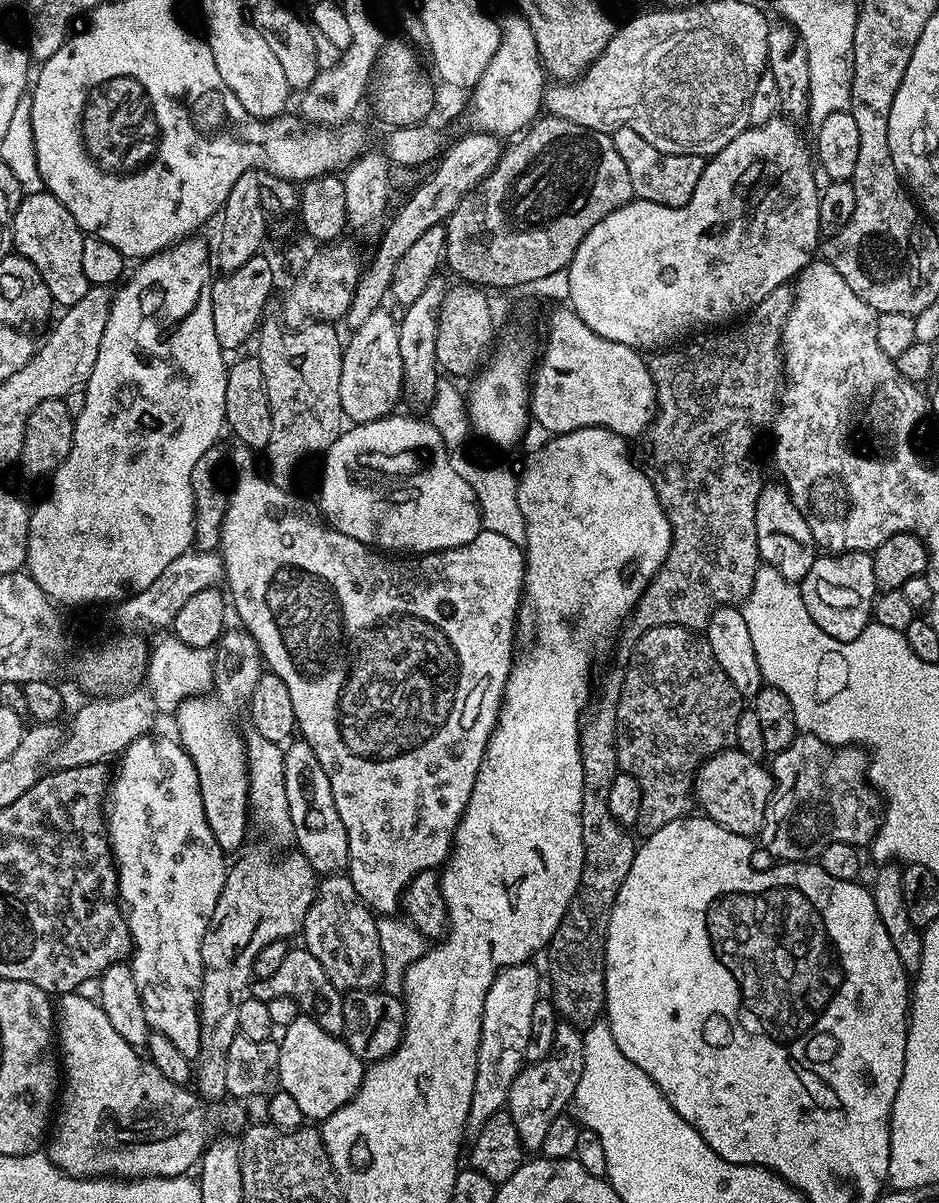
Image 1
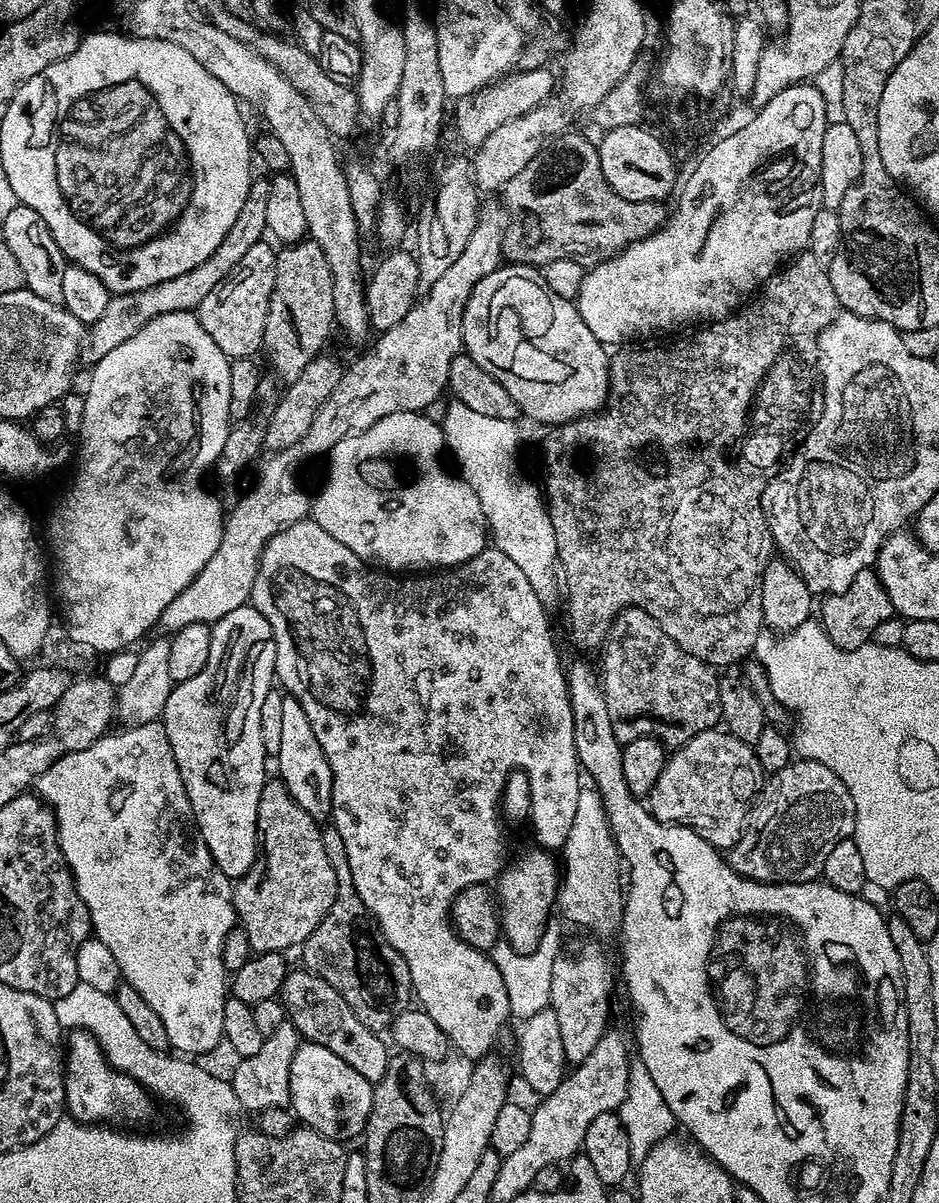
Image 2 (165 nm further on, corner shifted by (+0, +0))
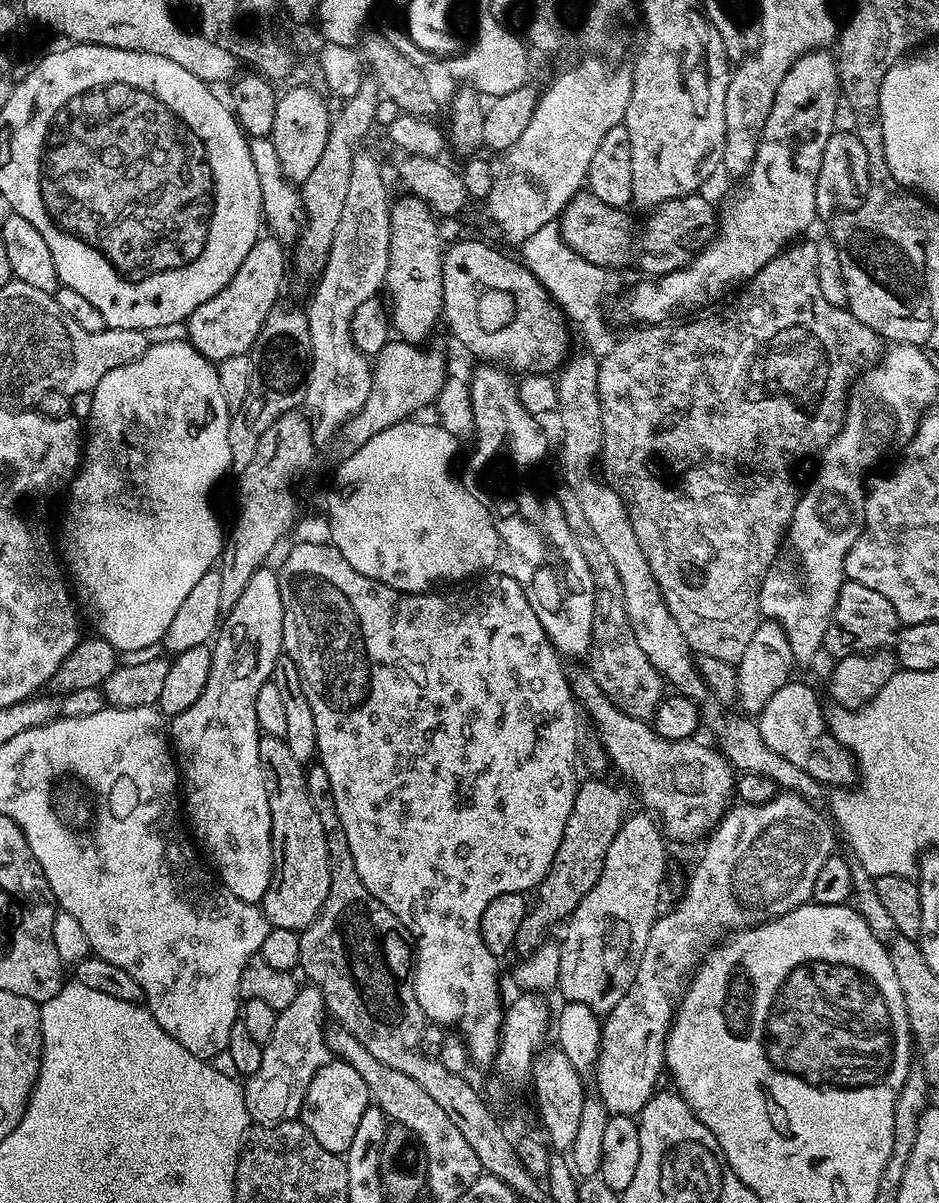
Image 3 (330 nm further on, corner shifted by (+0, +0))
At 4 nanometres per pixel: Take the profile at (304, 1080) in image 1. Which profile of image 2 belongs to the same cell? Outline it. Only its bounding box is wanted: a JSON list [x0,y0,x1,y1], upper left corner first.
[290,1042,373,1142]

